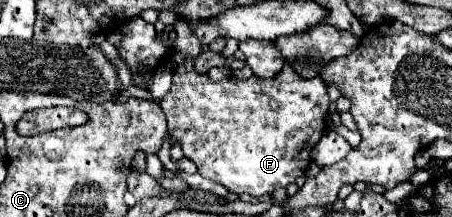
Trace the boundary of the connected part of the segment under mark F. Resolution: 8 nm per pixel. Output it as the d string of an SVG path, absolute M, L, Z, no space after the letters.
M178 19L166 31L176 33L176 51L186 53L188 61L174 69L172 89L164 95L160 107L166 113L168 133L172 141L180 143L184 155L196 163L198 173L206 179L224 185L236 195L248 193L252 197L272 193L280 187L288 187L290 183L294 183L296 177L304 175L310 163L310 149L318 143L326 129L330 105L326 81L322 77L302 79L290 65L284 65L284 69L272 79L228 77L222 81L212 81L208 75L200 75L192 67L194 57L202 53L202 46L192 35L188 23L184 19Z

